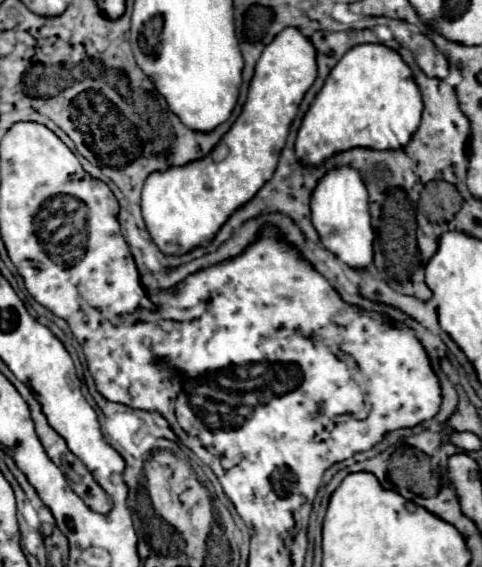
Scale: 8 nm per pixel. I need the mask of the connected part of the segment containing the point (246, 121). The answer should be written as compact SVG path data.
M286 27L286 31L282 31L282 35L274 39L274 43L266 45L266 51L262 51L258 59L258 67L248 89L248 99L242 107L240 117L228 131L228 143L226 143L228 155L222 161L214 161L210 155L206 155L204 159L186 163L186 167L168 167L166 171L154 171L154 175L148 175L142 189L142 217L146 221L146 229L152 241L160 247L160 251L168 255L182 255L198 245L208 245L222 227L222 223L238 207L242 207L256 195L256 191L272 177L278 165L280 151L286 143L290 123L296 117L298 105L304 93L314 83L314 79L316 79L314 45L296 27Z

